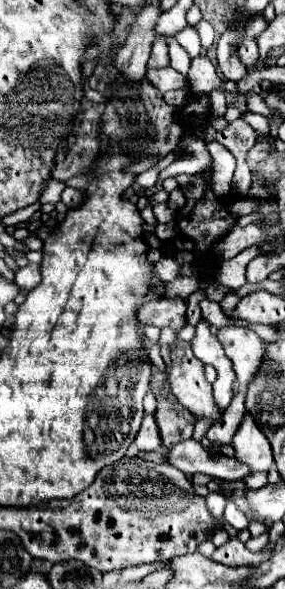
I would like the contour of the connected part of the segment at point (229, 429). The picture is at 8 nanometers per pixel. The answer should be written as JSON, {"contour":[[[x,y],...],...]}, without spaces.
{"contour":[[[237,393],[233,395],[233,401],[229,403],[229,407],[223,411],[221,419],[207,431],[207,437],[211,441],[219,441],[219,443],[231,443],[233,435],[237,433],[241,421],[245,415],[245,395]]]}

